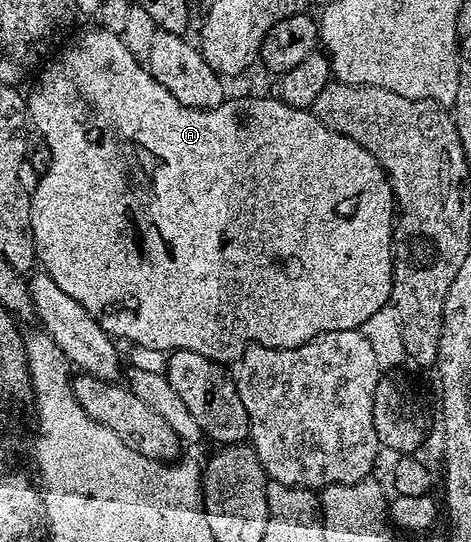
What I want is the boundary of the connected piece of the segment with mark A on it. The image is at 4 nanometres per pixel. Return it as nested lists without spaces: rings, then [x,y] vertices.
[[[95,29],[82,31],[57,58],[49,57],[43,63],[39,73],[35,75],[37,78],[36,83],[32,86],[32,91],[27,91],[26,94],[27,117],[30,119],[31,125],[32,122],[36,125],[37,132],[44,137],[41,138],[43,145],[48,148],[48,169],[39,175],[37,187],[30,193],[32,199],[30,228],[36,245],[36,256],[43,273],[50,275],[54,284],[58,284],[58,288],[62,288],[62,292],[66,292],[66,296],[72,296],[74,300],[78,300],[78,304],[82,304],[82,308],[86,308],[86,312],[90,312],[90,316],[94,316],[94,320],[98,320],[98,324],[106,333],[111,334],[113,339],[125,338],[126,343],[133,346],[141,345],[145,348],[154,348],[165,352],[173,350],[198,352],[198,356],[206,356],[221,364],[235,363],[247,346],[253,344],[266,348],[298,348],[309,342],[310,339],[326,332],[360,330],[366,324],[366,320],[370,320],[370,316],[374,316],[374,312],[378,312],[378,308],[389,305],[392,296],[392,227],[394,225],[392,185],[388,183],[388,175],[380,167],[378,160],[374,160],[374,156],[370,156],[370,152],[366,152],[366,148],[362,148],[344,134],[326,128],[326,124],[322,124],[312,115],[311,109],[294,108],[290,104],[280,101],[276,96],[246,99],[225,97],[224,102],[218,104],[217,107],[187,107],[186,104],[179,103],[171,92],[164,88],[147,68],[141,65],[131,54],[129,48],[123,44],[115,30]]]

